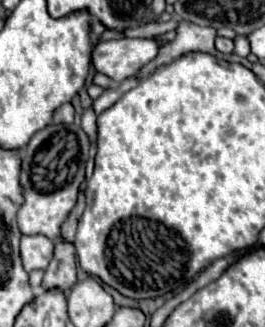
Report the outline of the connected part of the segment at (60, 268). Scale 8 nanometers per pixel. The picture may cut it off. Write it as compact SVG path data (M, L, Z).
M59 236L55 240L53 260L43 276L43 288L61 288L67 292L75 282L77 282L75 246L71 242L63 242L63 238Z

